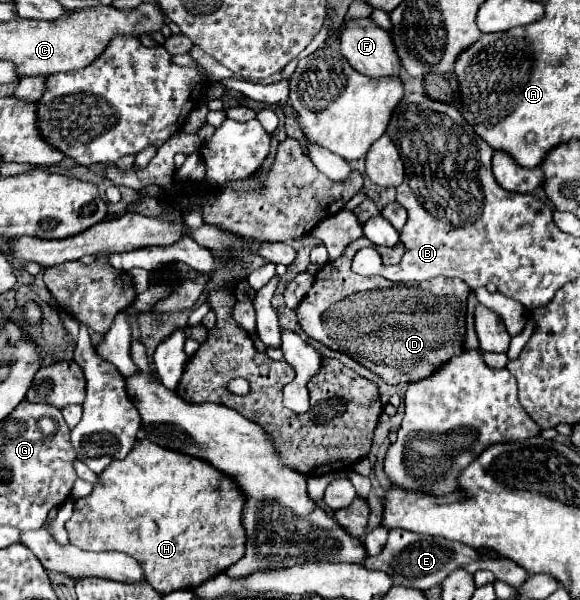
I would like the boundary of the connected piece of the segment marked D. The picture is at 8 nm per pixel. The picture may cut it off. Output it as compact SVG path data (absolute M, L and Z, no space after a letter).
M366 237L354 241L336 261L326 263L316 273L312 289L296 307L298 325L308 337L350 355L390 385L420 381L436 365L462 351L470 289L460 279L444 277L422 283L392 283L380 275L356 275L350 263L362 247L372 247L372 243Z

